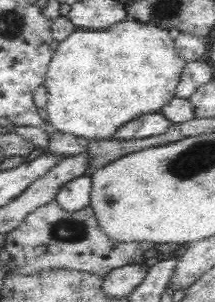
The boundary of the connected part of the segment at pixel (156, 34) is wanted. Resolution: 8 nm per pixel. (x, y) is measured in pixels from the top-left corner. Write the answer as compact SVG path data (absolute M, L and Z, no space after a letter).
M125 19L109 25L103 31L79 27L59 43L45 73L43 85L47 89L49 123L53 123L63 135L83 137L87 141L111 139L115 129L123 123L139 119L141 115L159 113L167 101L175 99L185 65L187 63L179 59L179 53L175 51L175 39L171 39L169 29L161 29L153 23Z

